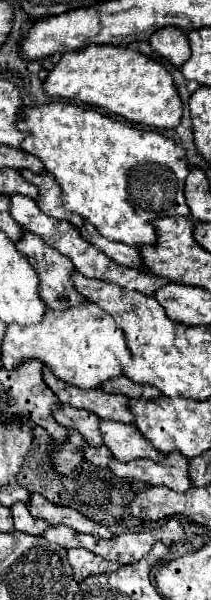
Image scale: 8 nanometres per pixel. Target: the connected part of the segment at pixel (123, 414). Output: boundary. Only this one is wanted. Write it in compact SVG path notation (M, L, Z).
M44 368L44 382L48 388L60 398L62 404L86 408L94 414L98 414L104 420L114 420L114 422L124 422L124 424L134 424L134 416L128 408L128 396L124 394L106 394L100 388L98 390L80 390L74 388L62 380L58 380L50 368Z

